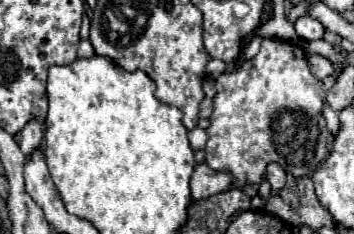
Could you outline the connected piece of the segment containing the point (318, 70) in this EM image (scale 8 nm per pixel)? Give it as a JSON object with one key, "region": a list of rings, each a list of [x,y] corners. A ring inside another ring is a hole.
{"region":[[[312,55],[312,57],[308,59],[308,63],[310,63],[312,73],[314,73],[318,79],[326,79],[328,75],[334,73],[334,71],[332,71],[332,65],[330,65],[324,57],[320,57],[320,55]]]}

